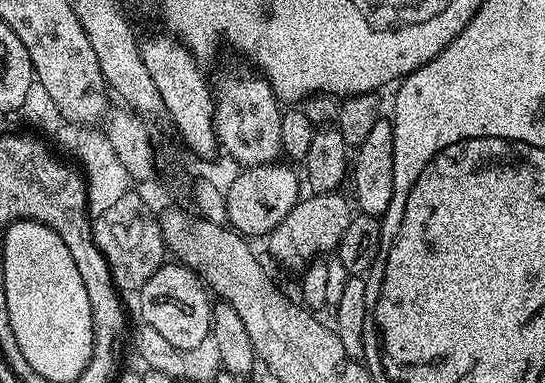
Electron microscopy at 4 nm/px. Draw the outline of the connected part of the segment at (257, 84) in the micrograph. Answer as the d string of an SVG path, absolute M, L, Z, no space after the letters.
M257 70L230 71L216 83L214 95L214 124L218 145L227 151L243 168L273 164L282 155L280 121L283 108L270 82Z

